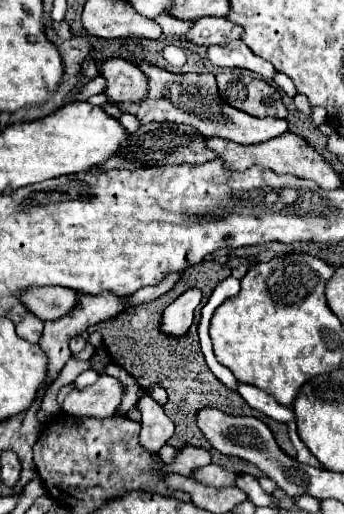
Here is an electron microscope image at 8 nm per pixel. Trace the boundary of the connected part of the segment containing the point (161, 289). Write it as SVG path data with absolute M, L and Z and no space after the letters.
M177 272L177 274L167 274L167 278L165 278L163 282L159 282L157 286L147 286L147 288L137 290L137 292L129 298L129 300L133 302L131 306L139 306L139 304L143 304L143 302L151 302L151 300L163 296L165 292L169 292L169 290L179 282L179 278L181 278L181 272Z

